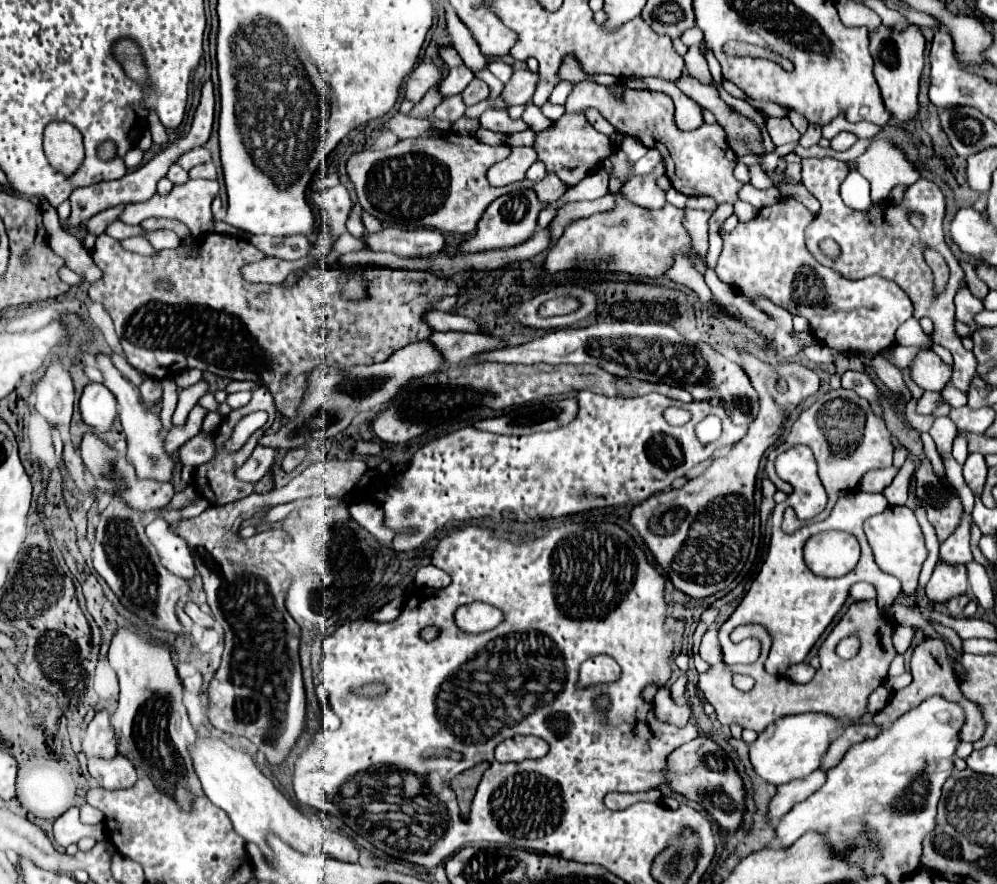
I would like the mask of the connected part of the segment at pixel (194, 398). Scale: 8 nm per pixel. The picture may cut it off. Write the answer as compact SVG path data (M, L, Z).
M200 381L184 391L180 391L180 399L178 399L178 407L176 407L176 413L172 417L172 423L174 425L182 425L190 413L190 409L198 403L198 399L208 391L208 383L206 381Z

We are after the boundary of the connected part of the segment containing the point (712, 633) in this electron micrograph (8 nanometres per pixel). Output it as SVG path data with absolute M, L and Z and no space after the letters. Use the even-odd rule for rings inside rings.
M856 601L848 607L846 615L838 621L838 625L832 629L832 633L826 637L826 641L820 645L820 663L822 667L816 671L816 677L810 683L792 683L786 677L774 677L768 675L762 667L762 655L754 665L726 665L722 661L722 649L718 645L718 629L710 627L702 639L700 645L700 657L706 659L712 665L712 673L704 673L700 675L698 687L700 691L706 695L706 699L714 705L718 721L722 725L732 725L732 723L740 723L744 729L754 729L758 733L762 733L772 721L786 717L786 715L798 715L798 713L808 713L808 711L816 711L816 713L828 713L832 717L836 717L838 721L846 721L846 719L860 719L866 711L866 699L868 695L886 679L888 675L888 667L892 663L892 659L896 657L896 649L892 645L892 641L882 639L880 635L880 625L892 625L892 621L884 615L884 611L878 609L876 601ZM848 633L858 633L862 647L860 653L850 659L844 661L836 655L836 645L840 639L848 637ZM734 673L744 673L754 677L754 687L746 693L738 691L732 685L732 675Z

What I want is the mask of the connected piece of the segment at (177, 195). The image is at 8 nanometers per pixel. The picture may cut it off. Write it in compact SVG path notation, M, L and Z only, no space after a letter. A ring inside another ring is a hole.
M188 179L182 185L174 185L174 189L168 195L156 194L152 199L142 202L133 203L125 206L124 213L120 217L120 221L128 223L128 225L140 225L140 221L150 219L150 217L168 217L168 219L178 219L182 223L186 223L192 231L192 235L196 239L202 239L204 235L208 235L212 231L212 211L210 211L210 203L214 199L214 195L218 193L218 183L216 181L208 181L208 179Z

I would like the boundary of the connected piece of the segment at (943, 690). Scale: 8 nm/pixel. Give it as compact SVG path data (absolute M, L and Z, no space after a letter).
M926 639L922 641L916 649L914 649L914 655L912 655L912 663L910 663L910 669L912 669L912 683L900 691L894 691L890 701L886 703L886 707L882 711L878 711L872 721L876 725L882 725L882 727L888 727L892 725L900 715L904 715L906 711L918 707L926 697L930 695L942 695L962 707L966 707L966 701L968 697L964 697L964 693L960 693L960 683L958 683L958 675L954 673L954 667L952 663L948 661L948 653L946 653L946 643L942 639Z

